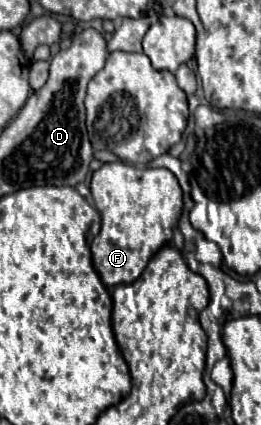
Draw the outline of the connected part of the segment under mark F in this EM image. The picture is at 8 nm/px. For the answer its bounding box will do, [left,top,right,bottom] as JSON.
[91,162,183,288]

